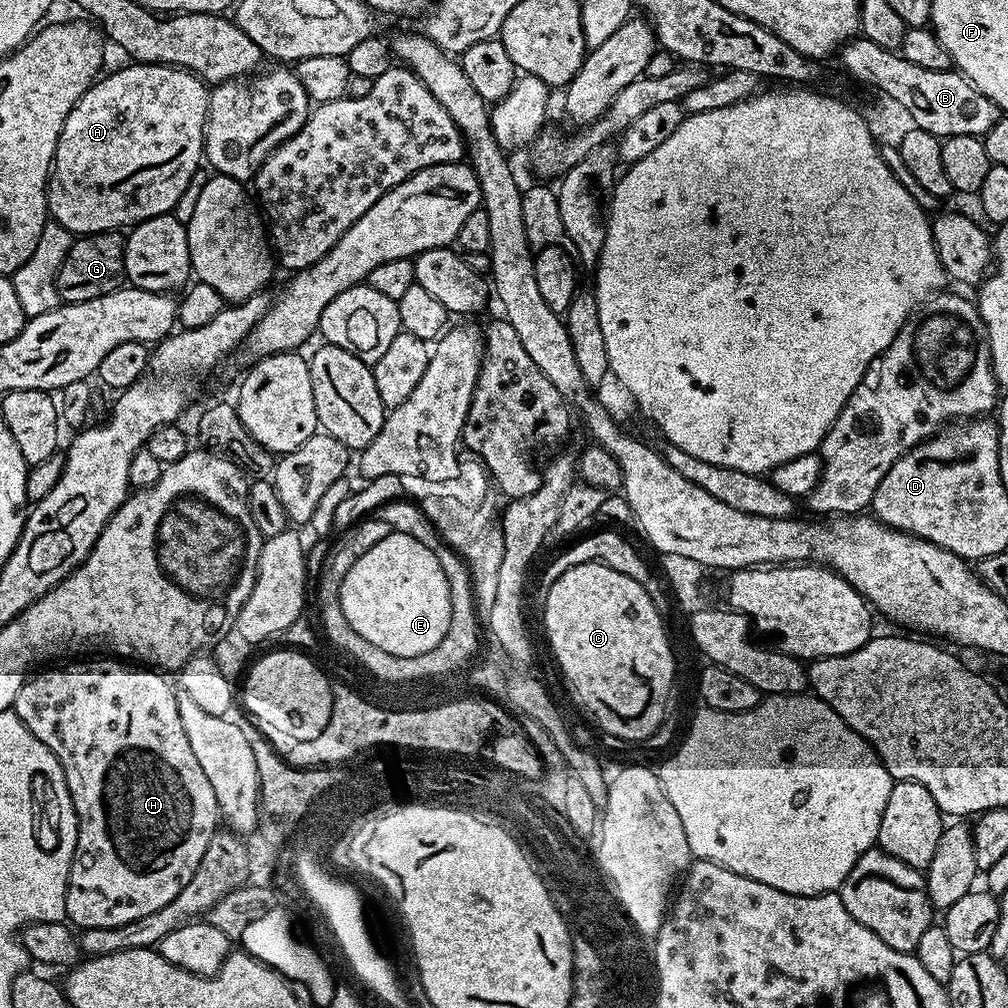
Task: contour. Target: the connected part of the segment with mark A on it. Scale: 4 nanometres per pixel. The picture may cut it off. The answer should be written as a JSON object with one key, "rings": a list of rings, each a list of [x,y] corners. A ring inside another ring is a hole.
{"rings":[[[132,62],[127,66],[129,68],[120,68],[117,72],[110,73],[109,76],[101,75],[85,90],[82,98],[70,110],[70,114],[62,126],[62,134],[58,138],[56,158],[52,162],[52,170],[48,178],[48,215],[77,237],[91,236],[93,232],[124,230],[129,226],[141,224],[143,220],[169,215],[175,209],[172,207],[183,198],[184,191],[187,190],[188,183],[191,182],[200,160],[202,164],[205,159],[204,126],[208,123],[209,85],[205,84],[195,72],[190,72],[186,68],[173,68],[171,64]]]}

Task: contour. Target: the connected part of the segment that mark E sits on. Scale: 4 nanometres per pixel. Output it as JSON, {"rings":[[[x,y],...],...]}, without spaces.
{"rings":[[[389,531],[387,534],[381,535],[380,539],[371,548],[363,549],[359,553],[357,561],[354,562],[349,572],[342,578],[340,583],[340,606],[341,616],[346,618],[346,622],[353,628],[355,635],[364,639],[361,641],[365,645],[382,650],[386,654],[394,654],[398,658],[414,658],[434,650],[434,646],[438,646],[438,642],[442,642],[442,638],[446,638],[446,630],[450,630],[450,614],[452,613],[454,602],[450,598],[450,582],[446,582],[446,574],[442,570],[442,562],[438,562],[434,550],[422,546],[422,542],[418,542],[418,538],[410,538],[410,534]]]}

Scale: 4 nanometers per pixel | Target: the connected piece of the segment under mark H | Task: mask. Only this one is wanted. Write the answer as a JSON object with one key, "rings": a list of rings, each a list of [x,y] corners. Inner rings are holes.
{"rings":[[[92,658],[89,664],[76,664],[73,668],[56,668],[53,672],[40,670],[29,675],[22,690],[18,690],[14,705],[17,718],[32,731],[38,742],[42,742],[42,746],[52,751],[54,758],[58,758],[76,811],[76,849],[72,855],[68,887],[64,890],[64,914],[80,930],[126,926],[126,922],[134,922],[134,918],[146,918],[146,914],[154,914],[162,910],[162,906],[174,902],[182,886],[194,878],[194,870],[198,870],[198,862],[202,862],[202,854],[206,854],[206,846],[210,846],[210,838],[218,831],[218,821],[221,819],[220,807],[214,798],[214,786],[210,786],[202,766],[198,766],[198,758],[194,758],[194,750],[190,750],[190,742],[186,739],[186,730],[182,730],[182,714],[178,714],[176,701],[177,689],[173,685],[172,689],[160,677],[163,675],[159,671],[145,670],[140,666],[127,668],[124,665],[127,663],[112,658],[96,659],[100,658]]]}

